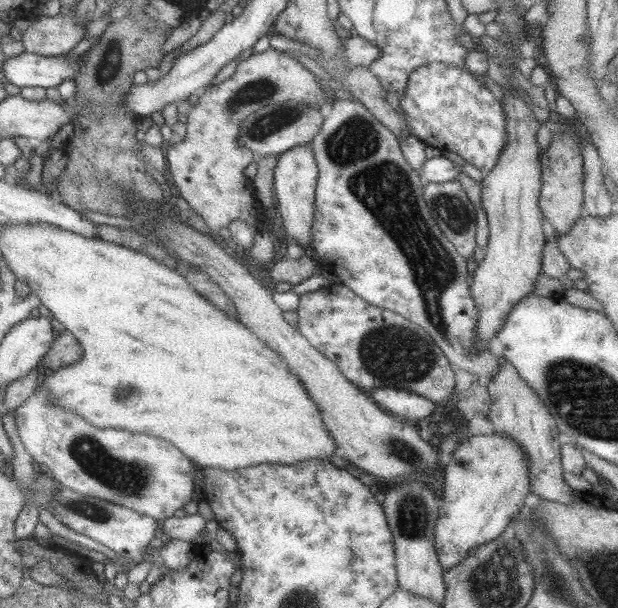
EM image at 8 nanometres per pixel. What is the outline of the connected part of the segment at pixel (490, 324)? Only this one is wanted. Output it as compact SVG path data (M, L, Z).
M502 88L502 91L504 94L500 98L500 105L506 121L504 148L496 165L483 175L479 184L482 187L481 209L486 213L488 221L488 243L484 257L473 271L473 282L468 286L477 309L474 345L478 349L488 347L490 338L496 336L496 331L504 324L512 306L533 292L535 282L541 273L545 244L541 230L544 220L538 205L541 162L536 132L540 130L540 123L516 92L506 88Z

